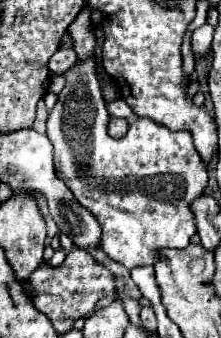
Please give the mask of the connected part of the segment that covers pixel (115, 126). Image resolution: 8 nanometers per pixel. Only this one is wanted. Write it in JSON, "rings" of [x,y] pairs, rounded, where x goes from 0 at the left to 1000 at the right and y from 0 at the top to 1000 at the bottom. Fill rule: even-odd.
{"rings":[[[507,346],[507,352],[498,352],[498,364],[489,364],[489,393],[498,393],[516,411],[561,405],[570,388],[579,388],[570,352],[534,352],[534,346]]]}

